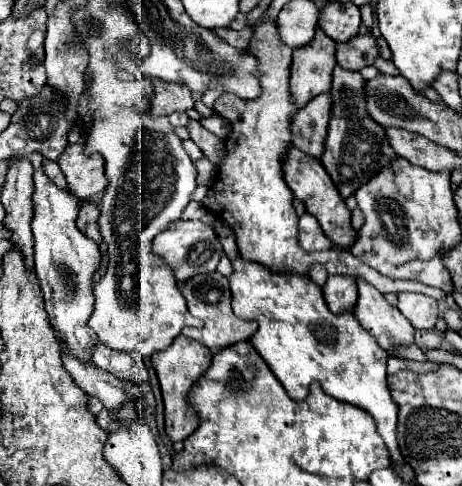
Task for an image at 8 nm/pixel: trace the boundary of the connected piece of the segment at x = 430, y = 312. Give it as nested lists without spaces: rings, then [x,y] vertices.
[[[399,294],[399,310],[419,330],[433,330],[439,318],[437,300],[423,294]]]

